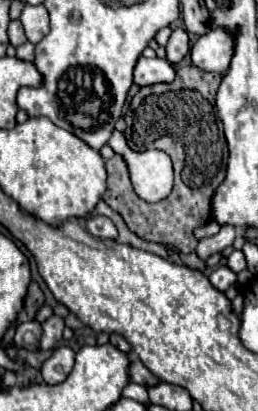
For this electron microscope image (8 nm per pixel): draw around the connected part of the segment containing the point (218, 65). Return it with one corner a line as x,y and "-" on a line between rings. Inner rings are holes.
211,28
209,34
203,34
191,48
191,60
201,70
221,72
229,70
233,58
233,32

